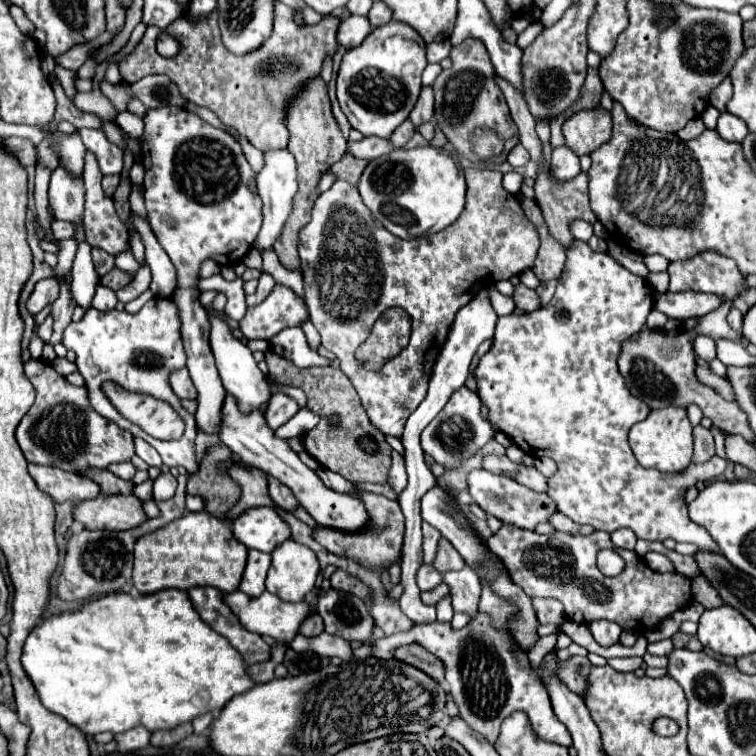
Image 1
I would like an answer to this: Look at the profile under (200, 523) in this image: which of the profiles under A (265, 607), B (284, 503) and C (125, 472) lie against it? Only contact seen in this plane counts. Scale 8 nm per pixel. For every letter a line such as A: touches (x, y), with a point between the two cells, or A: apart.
A: touches (231, 591)
B: apart
C: apart

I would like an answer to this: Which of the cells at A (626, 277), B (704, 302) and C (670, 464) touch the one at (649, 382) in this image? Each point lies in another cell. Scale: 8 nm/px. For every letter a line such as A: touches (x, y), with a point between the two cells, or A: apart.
A: touches (624, 380)
B: touches (711, 311)
C: touches (669, 407)

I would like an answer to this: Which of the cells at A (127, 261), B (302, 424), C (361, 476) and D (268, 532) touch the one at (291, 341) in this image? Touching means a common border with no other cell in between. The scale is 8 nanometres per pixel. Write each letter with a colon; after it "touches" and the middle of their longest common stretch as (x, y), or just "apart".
A: apart
B: apart
C: touches (293, 363)
D: apart

